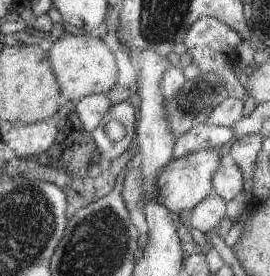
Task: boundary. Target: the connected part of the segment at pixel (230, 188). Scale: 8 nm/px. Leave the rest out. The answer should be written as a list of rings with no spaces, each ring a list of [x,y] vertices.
[[[230,153],[223,156],[220,168],[213,178],[213,190],[224,198],[226,202],[230,202],[236,198],[242,188],[244,188],[245,180],[242,169],[236,164],[236,160],[230,156]]]

